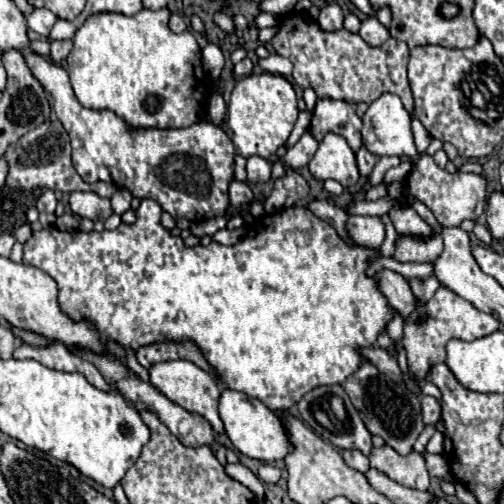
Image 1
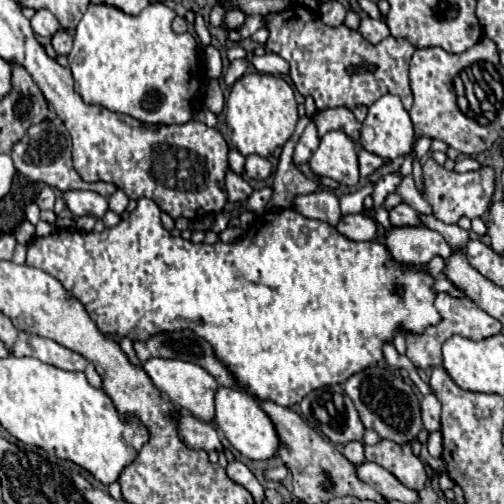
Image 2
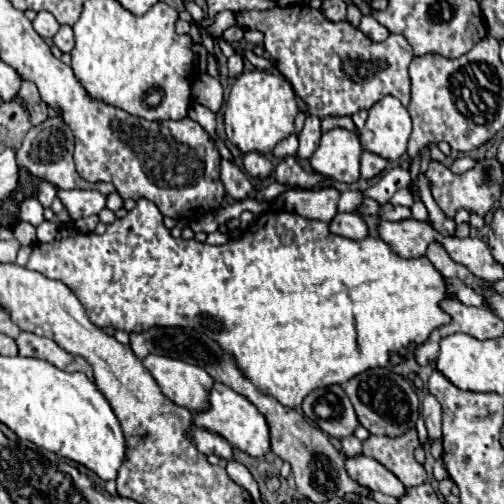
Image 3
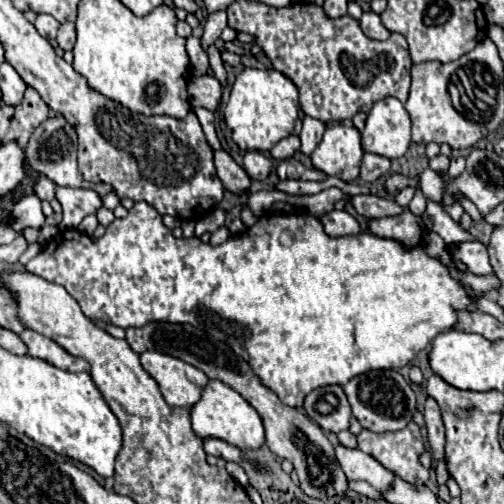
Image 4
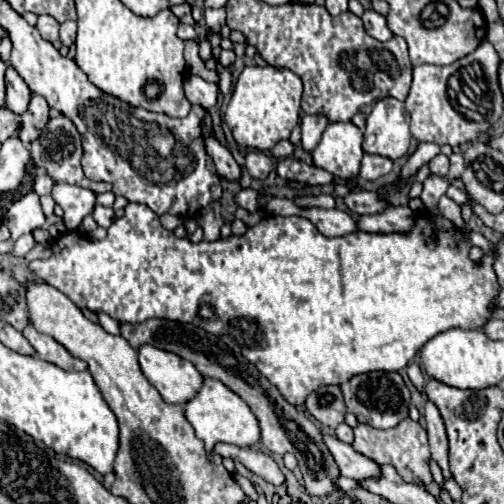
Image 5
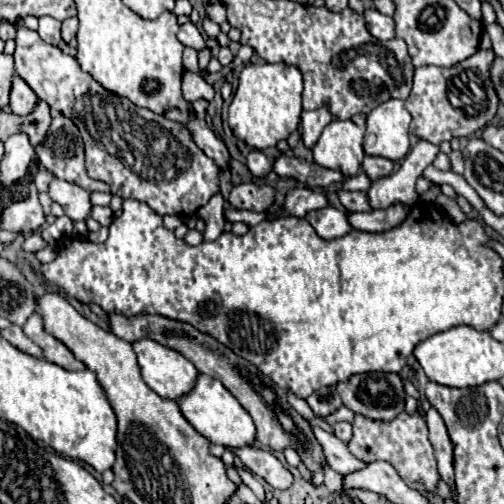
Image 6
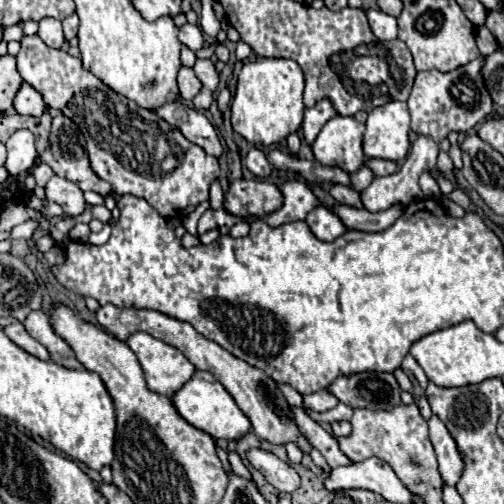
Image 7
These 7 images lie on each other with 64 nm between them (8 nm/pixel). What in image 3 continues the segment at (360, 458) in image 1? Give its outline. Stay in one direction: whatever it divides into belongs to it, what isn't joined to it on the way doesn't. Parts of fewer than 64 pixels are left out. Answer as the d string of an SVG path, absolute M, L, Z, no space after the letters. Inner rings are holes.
M346 436L340 440L342 442L342 450L348 454L348 456L354 456L354 454L360 454L362 452L362 444L356 436Z

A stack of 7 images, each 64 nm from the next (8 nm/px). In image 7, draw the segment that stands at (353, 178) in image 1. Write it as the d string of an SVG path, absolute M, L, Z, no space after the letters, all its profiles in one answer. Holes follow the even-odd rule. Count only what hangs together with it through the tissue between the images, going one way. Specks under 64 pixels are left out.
M334 116L312 144L316 160L354 174L366 160L362 152L362 134L364 124L356 122L354 116Z

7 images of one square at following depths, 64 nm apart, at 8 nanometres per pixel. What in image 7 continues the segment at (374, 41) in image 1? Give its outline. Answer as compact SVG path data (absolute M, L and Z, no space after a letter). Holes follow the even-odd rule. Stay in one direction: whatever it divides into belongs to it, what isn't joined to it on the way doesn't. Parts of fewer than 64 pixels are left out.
M368 10L366 12L370 28L374 32L374 36L378 40L394 40L398 26L396 26L396 18L390 14L384 14L382 10Z

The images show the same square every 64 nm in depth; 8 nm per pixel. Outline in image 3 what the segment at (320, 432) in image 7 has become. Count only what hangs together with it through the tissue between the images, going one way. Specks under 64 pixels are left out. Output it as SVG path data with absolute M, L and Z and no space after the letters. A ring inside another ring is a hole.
M340 452L346 464L346 472L352 480L356 480L362 486L368 486L372 490L380 490L382 494L400 498L404 494L404 484L390 472L386 470L378 460L368 458L364 454L348 456Z

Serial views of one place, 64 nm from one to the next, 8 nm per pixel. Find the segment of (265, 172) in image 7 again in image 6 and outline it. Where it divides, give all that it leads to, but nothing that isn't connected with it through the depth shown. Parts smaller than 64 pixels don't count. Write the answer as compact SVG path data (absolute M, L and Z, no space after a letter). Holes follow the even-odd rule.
M252 150L252 152L248 154L246 166L248 166L248 170L250 170L254 176L258 176L258 178L268 176L270 170L272 170L272 162L270 162L270 160L264 156L264 152L260 152L260 150Z

